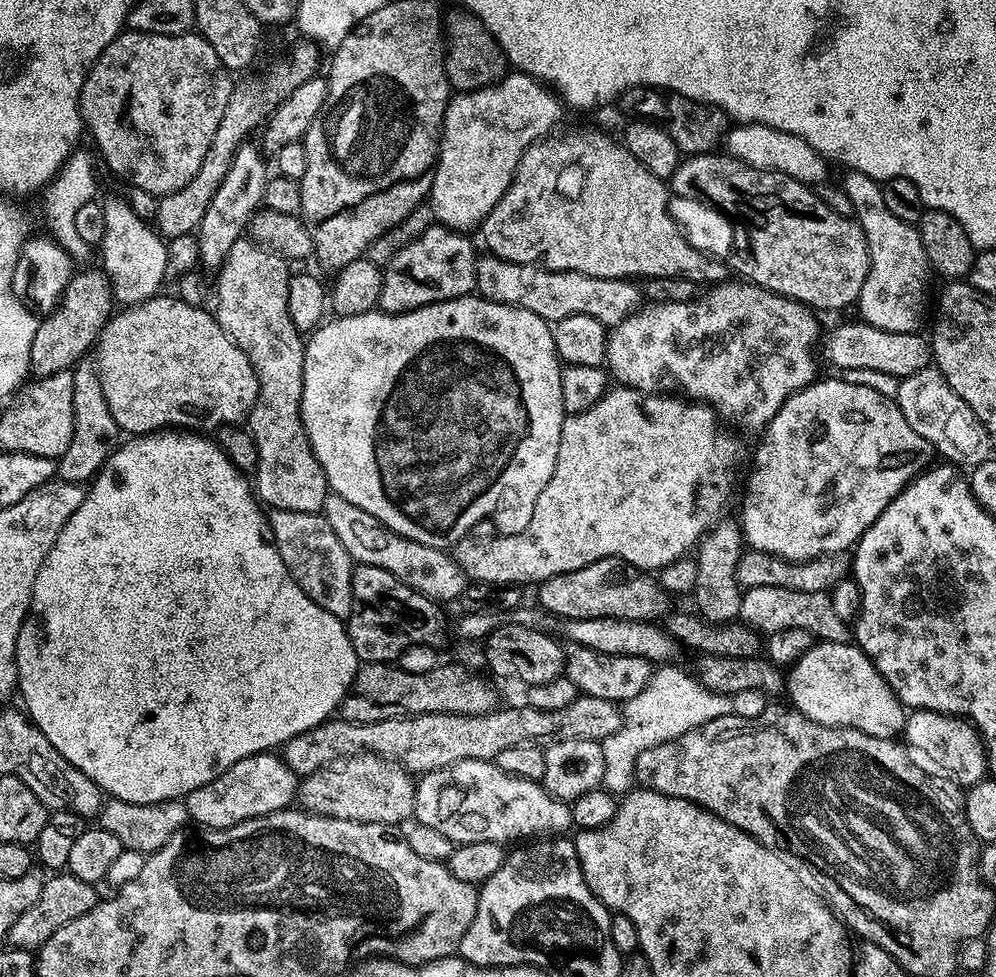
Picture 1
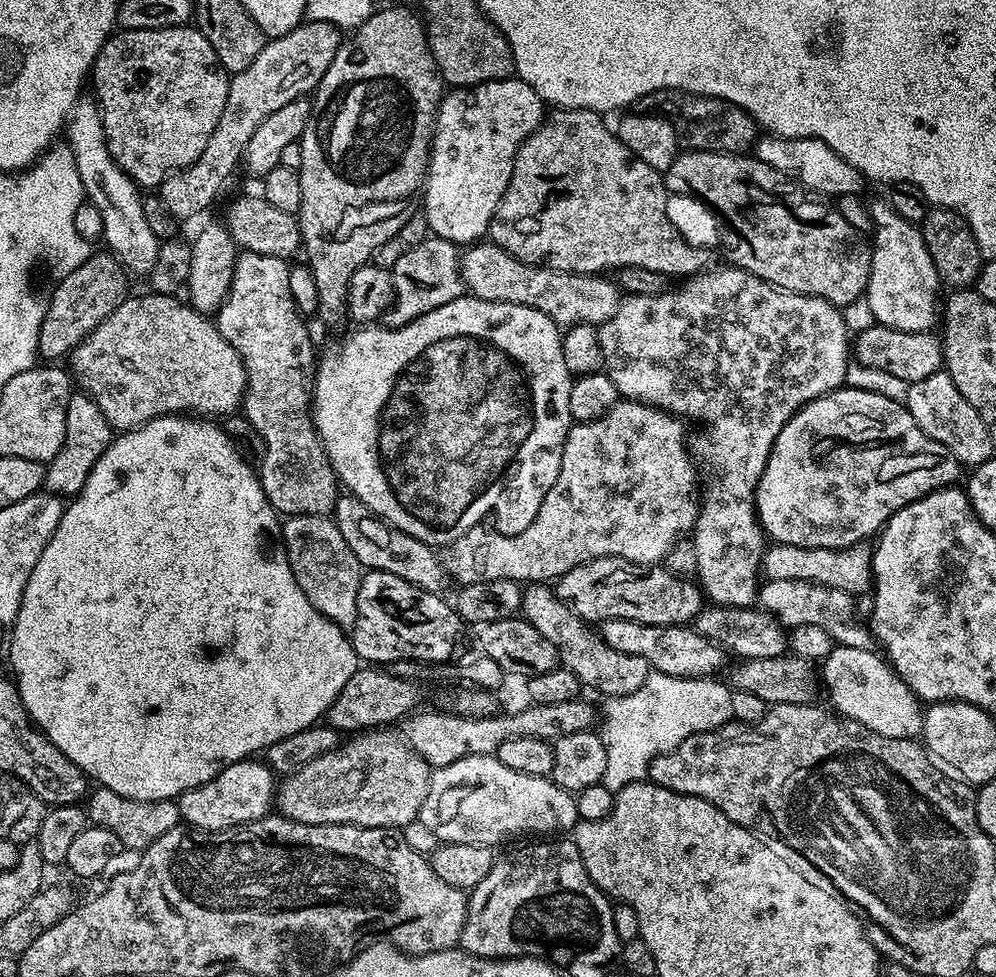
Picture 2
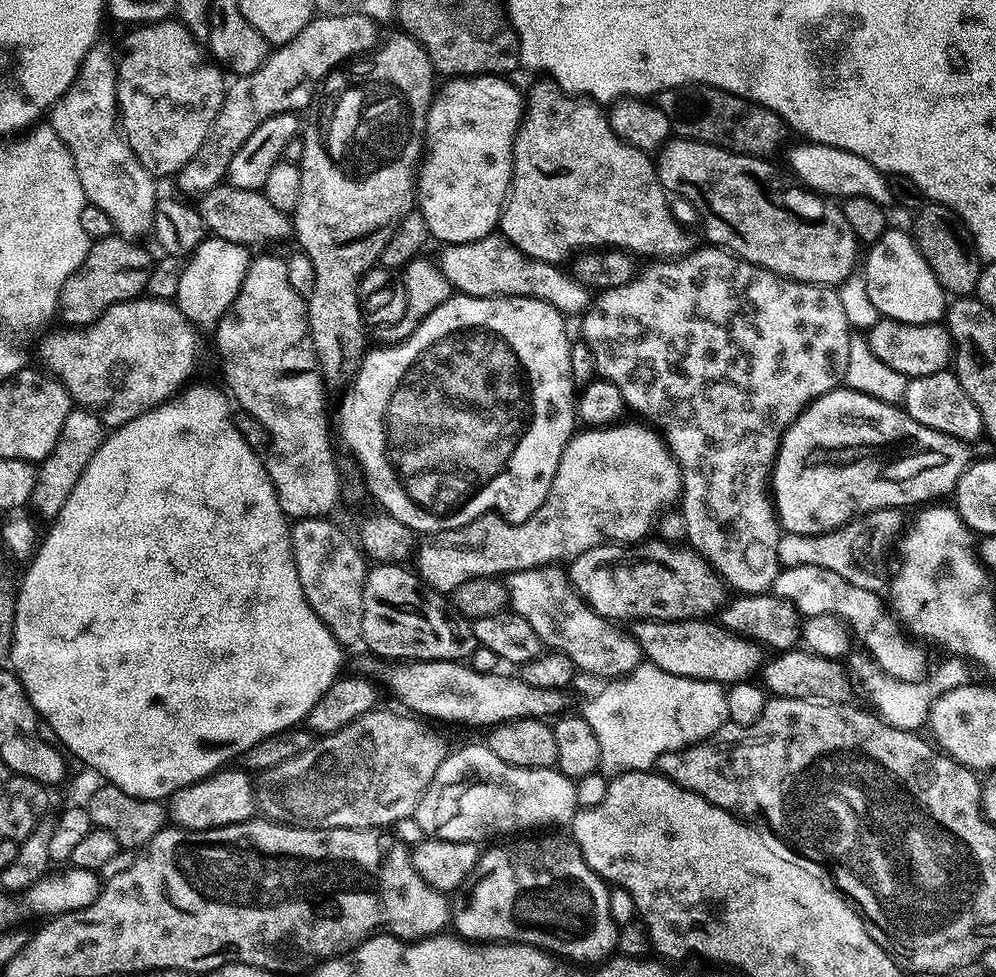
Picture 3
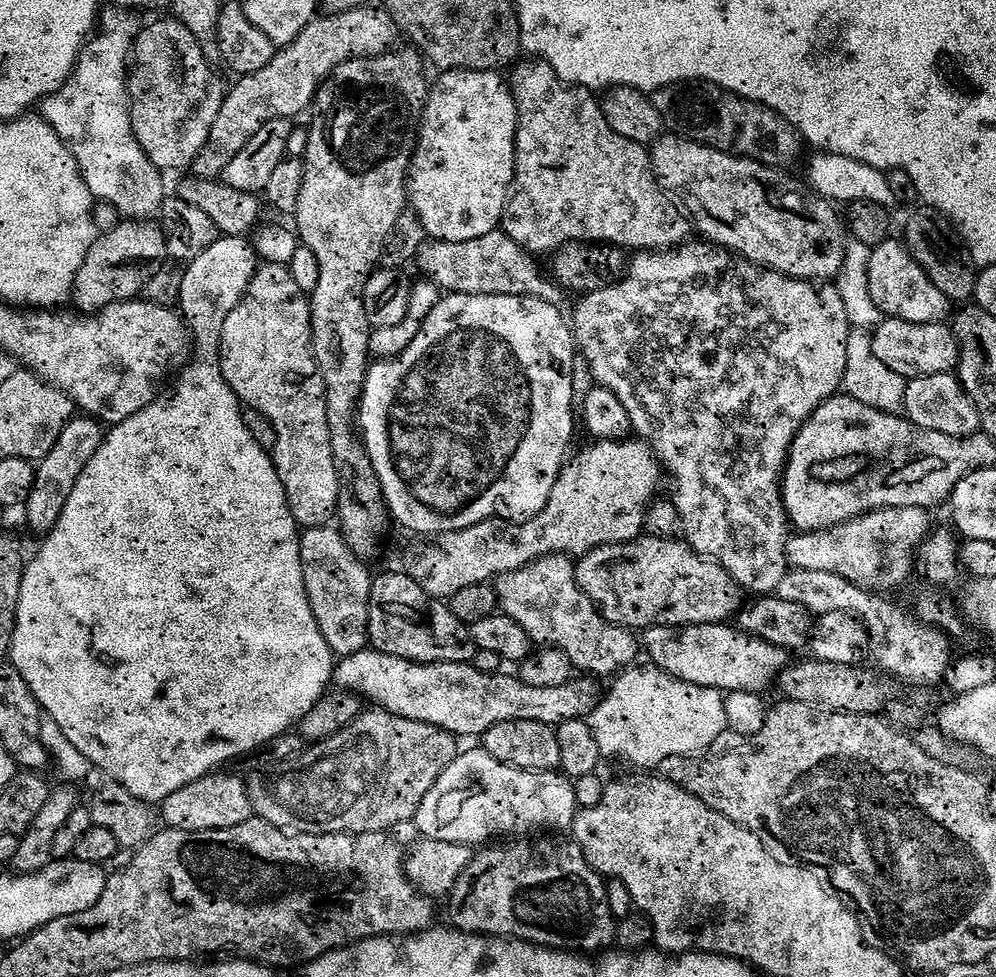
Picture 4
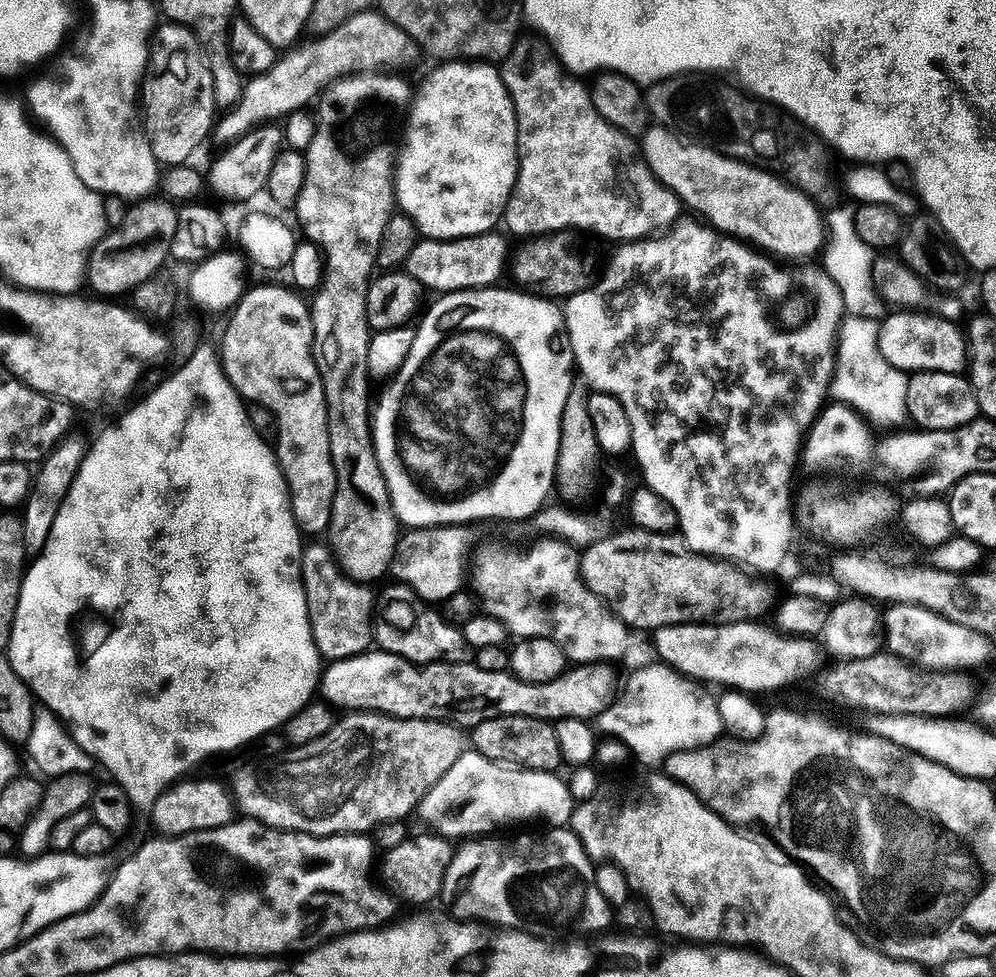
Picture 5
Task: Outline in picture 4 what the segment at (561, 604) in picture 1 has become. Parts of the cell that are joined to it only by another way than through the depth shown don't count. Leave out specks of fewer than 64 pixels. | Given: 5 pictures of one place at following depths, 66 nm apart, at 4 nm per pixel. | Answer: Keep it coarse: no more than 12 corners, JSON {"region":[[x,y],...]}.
{"region":[[641,534],[579,557],[610,623],[719,624],[742,608],[721,564]]}

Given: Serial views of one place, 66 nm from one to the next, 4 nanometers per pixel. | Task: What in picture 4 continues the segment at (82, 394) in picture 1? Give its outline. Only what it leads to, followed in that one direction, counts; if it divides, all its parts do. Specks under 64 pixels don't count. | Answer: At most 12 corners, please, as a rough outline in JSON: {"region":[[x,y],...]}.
{"region":[[73,415],[35,465],[22,511],[43,537],[101,439]]}

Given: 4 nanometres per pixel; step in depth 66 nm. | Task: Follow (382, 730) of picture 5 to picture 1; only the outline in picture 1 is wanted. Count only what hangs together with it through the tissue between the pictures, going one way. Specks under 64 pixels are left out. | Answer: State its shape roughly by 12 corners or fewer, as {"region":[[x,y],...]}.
{"region":[[375,754],[298,784],[316,816],[400,826],[413,773]]}

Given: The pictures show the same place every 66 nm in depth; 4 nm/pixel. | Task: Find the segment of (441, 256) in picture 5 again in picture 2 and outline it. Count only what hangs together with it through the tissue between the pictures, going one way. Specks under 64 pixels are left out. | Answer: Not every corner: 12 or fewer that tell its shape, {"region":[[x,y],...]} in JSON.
{"region":[[491,242],[460,257],[479,300],[542,310],[557,326],[620,309],[607,275],[527,264]]}

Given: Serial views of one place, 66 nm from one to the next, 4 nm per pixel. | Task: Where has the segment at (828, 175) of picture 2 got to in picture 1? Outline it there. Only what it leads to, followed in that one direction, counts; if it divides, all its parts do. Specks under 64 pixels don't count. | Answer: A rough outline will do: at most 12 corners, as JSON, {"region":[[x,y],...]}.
{"region":[[740,122],[727,155],[799,184],[827,181],[829,161],[806,141]]}

